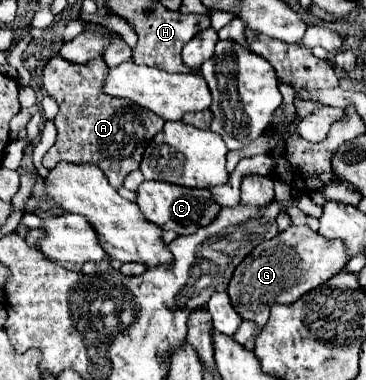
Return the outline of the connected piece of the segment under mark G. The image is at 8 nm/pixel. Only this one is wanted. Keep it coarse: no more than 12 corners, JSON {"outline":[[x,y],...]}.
{"outline":[[308,226],[262,242],[234,270],[228,296],[264,328],[348,262],[342,242]]}

